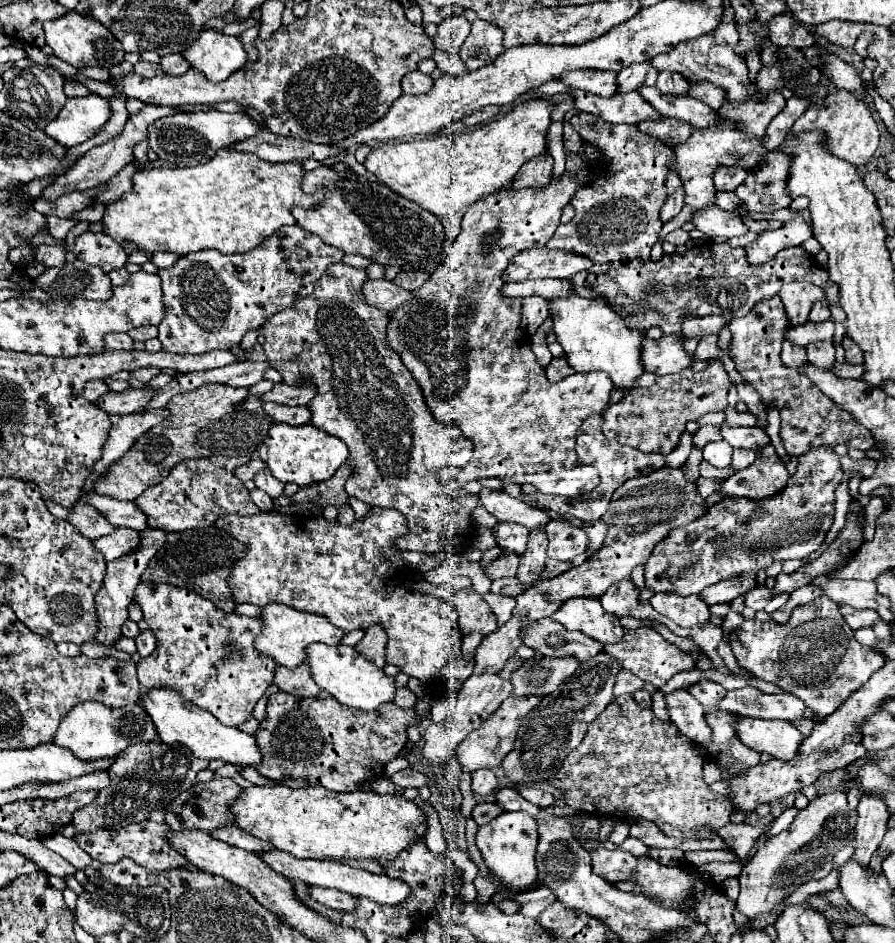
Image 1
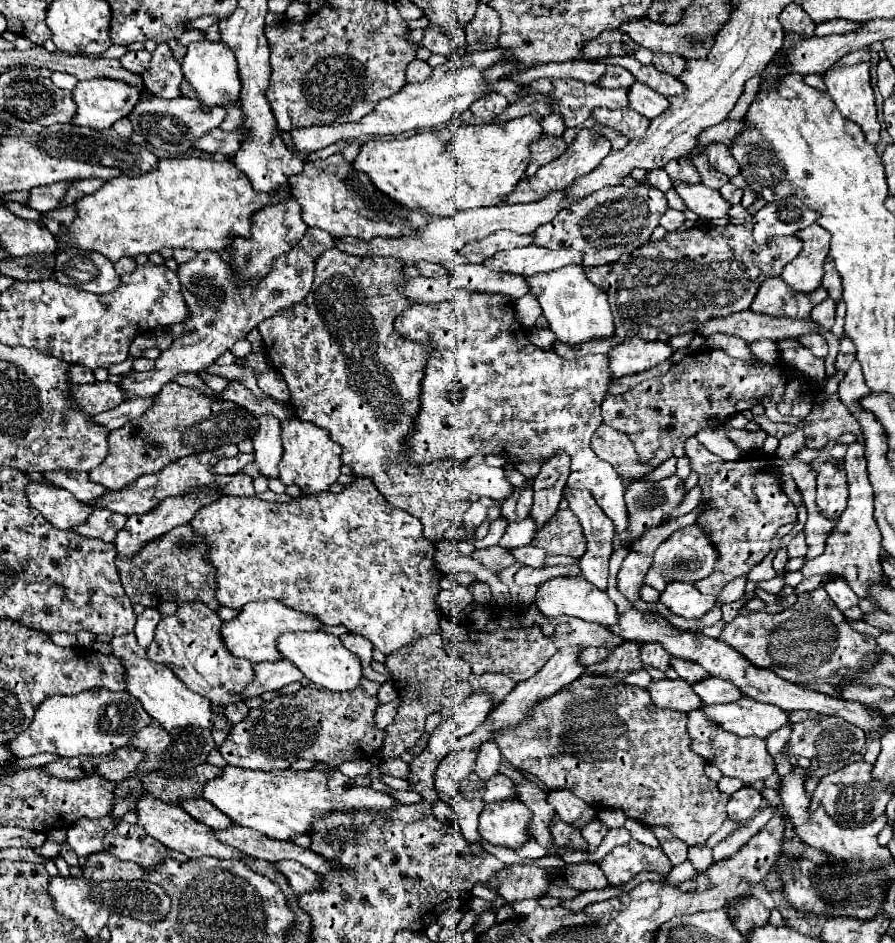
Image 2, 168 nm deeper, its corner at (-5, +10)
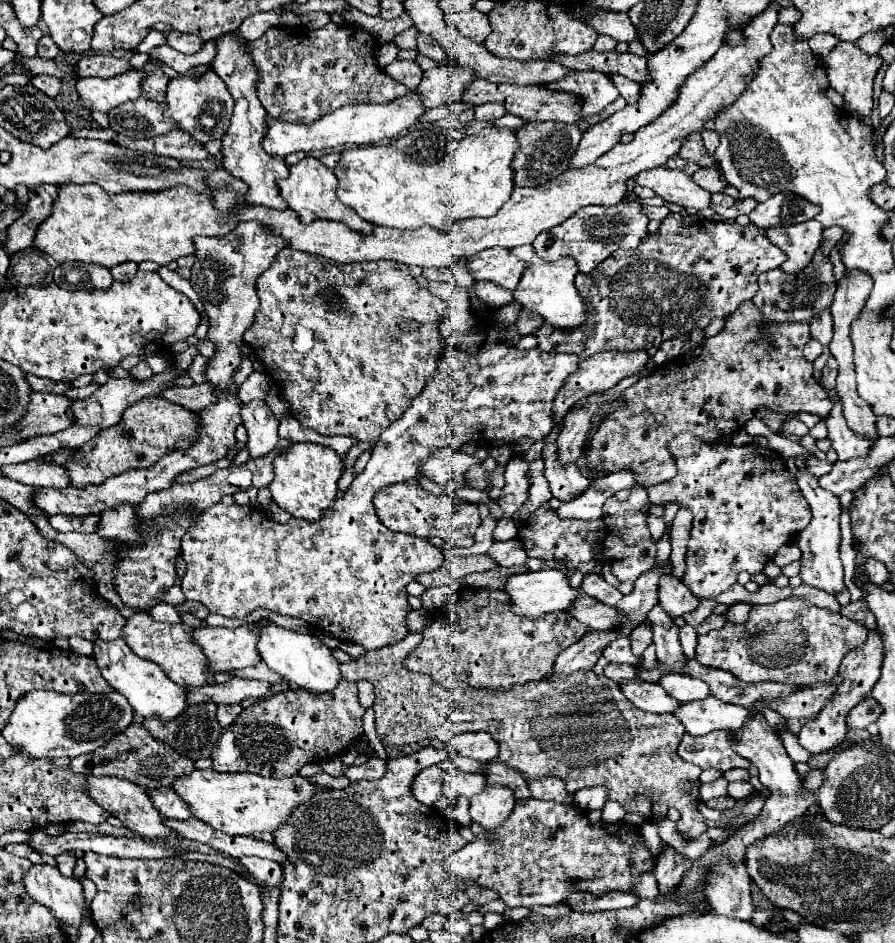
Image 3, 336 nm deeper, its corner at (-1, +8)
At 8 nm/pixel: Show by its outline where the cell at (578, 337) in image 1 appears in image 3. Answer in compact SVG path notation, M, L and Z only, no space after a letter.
M532 245L516 247L516 249L512 249L512 253L518 259L528 263L518 287L514 289L514 299L526 311L542 315L544 321L550 323L552 327L558 327L562 331L572 331L572 329L584 327L586 315L590 315L590 307L586 307L586 299L582 299L582 295L578 295L578 291L576 291L574 277L578 273L578 265L574 263L574 259L560 259L556 263L546 263L534 253Z

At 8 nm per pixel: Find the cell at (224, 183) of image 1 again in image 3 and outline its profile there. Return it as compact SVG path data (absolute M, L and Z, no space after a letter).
M94 183L62 185L50 219L38 227L34 247L54 257L56 263L84 261L108 269L124 261L154 261L166 265L178 257L192 255L196 235L226 235L234 227L236 223L218 223L214 199L206 193L190 191L190 187L146 191L146 195L106 195L106 191L94 187Z

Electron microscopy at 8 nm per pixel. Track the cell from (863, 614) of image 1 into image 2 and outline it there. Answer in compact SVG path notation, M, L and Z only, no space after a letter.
M836 577L836 579L828 581L828 583L824 585L824 589L828 591L830 599L838 605L840 611L846 611L846 609L854 607L854 605L858 605L858 601L860 601L860 599L856 597L856 593L846 585L846 581L842 581L842 577Z

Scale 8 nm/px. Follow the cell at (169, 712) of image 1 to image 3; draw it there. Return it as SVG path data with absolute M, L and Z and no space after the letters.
M122 639L94 641L92 657L96 659L96 663L102 671L102 677L130 701L130 705L134 707L134 711L138 715L142 715L142 717L156 715L160 721L166 723L168 719L176 719L182 711L186 711L186 707L188 707L186 689L182 689L174 681L170 681L156 663L144 661L138 655L134 655L134 651L130 651L130 647Z

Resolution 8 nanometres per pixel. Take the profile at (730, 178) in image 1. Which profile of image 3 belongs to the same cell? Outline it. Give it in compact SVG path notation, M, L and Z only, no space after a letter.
M698 133L696 135L690 135L686 139L686 143L682 145L682 153L680 155L682 155L684 161L694 161L694 163L698 163L704 169L716 167L714 159L708 155L708 151L706 151L706 147L702 143L702 137Z

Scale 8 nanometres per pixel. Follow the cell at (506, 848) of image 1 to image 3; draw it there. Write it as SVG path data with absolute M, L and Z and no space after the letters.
M488 785L480 795L470 799L470 817L484 831L494 831L506 823L516 805L514 793L502 785Z

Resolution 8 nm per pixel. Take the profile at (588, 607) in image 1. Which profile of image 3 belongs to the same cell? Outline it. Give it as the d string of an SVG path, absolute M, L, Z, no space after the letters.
M544 569L522 575L512 575L506 581L506 589L514 611L524 617L538 617L552 611L566 611L582 589L574 589L562 571Z

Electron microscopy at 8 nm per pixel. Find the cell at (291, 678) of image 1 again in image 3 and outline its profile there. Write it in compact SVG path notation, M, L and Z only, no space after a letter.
M230 679L226 683L210 683L206 687L196 687L188 689L188 701L190 705L200 703L200 701L214 701L214 703L224 703L224 705L236 705L242 703L244 699L250 697L264 697L272 683L268 681L258 681L258 679Z

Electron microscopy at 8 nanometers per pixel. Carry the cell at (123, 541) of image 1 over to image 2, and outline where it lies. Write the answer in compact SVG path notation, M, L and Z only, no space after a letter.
M94 509L92 515L82 525L72 527L72 531L84 537L114 541L118 529L122 529L124 523L126 523L126 517L122 517L120 513L110 513L108 509Z

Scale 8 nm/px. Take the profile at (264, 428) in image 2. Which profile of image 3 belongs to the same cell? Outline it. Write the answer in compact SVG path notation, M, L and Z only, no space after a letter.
M252 401L242 405L242 423L248 431L246 449L252 459L268 455L278 447L278 419L266 405L266 401Z

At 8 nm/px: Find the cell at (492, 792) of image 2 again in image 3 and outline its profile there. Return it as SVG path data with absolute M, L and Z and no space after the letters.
M456 771L454 775L444 775L444 793L452 799L456 795L474 797L482 793L486 787L486 777L480 773L462 773Z

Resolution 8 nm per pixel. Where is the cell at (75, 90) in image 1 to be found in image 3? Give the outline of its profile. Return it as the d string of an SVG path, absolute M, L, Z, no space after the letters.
M36 75L32 79L32 85L38 87L42 93L46 93L48 97L56 97L62 93L62 81L60 79L54 79L50 75Z

